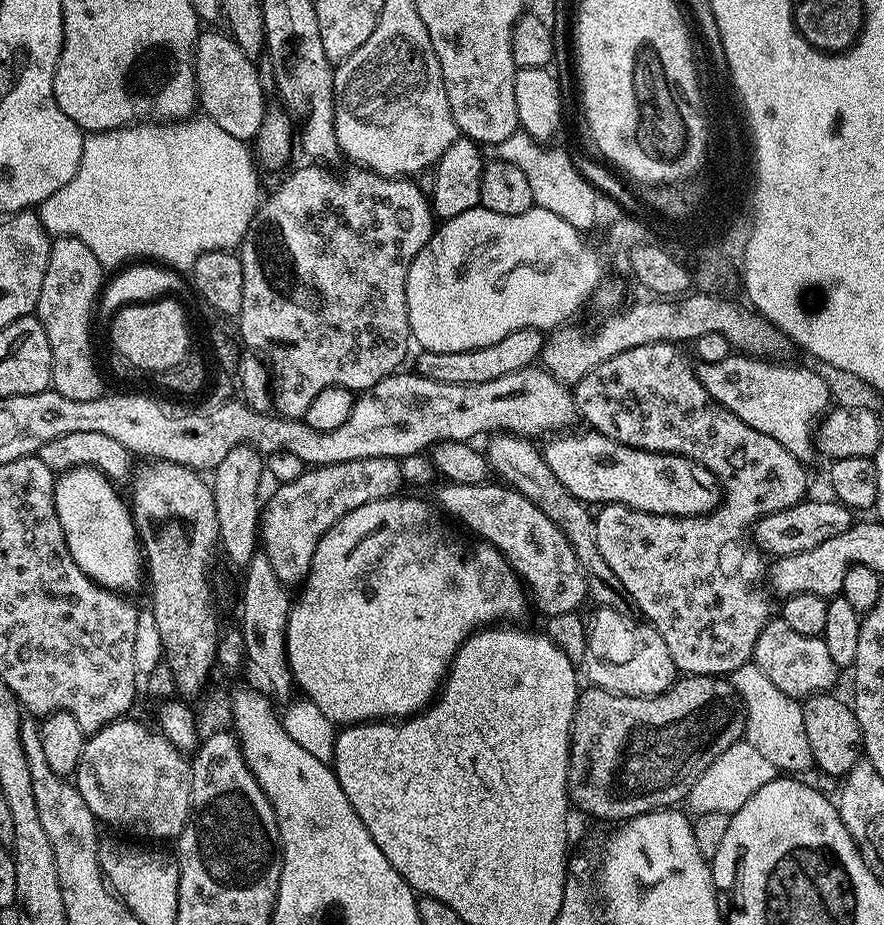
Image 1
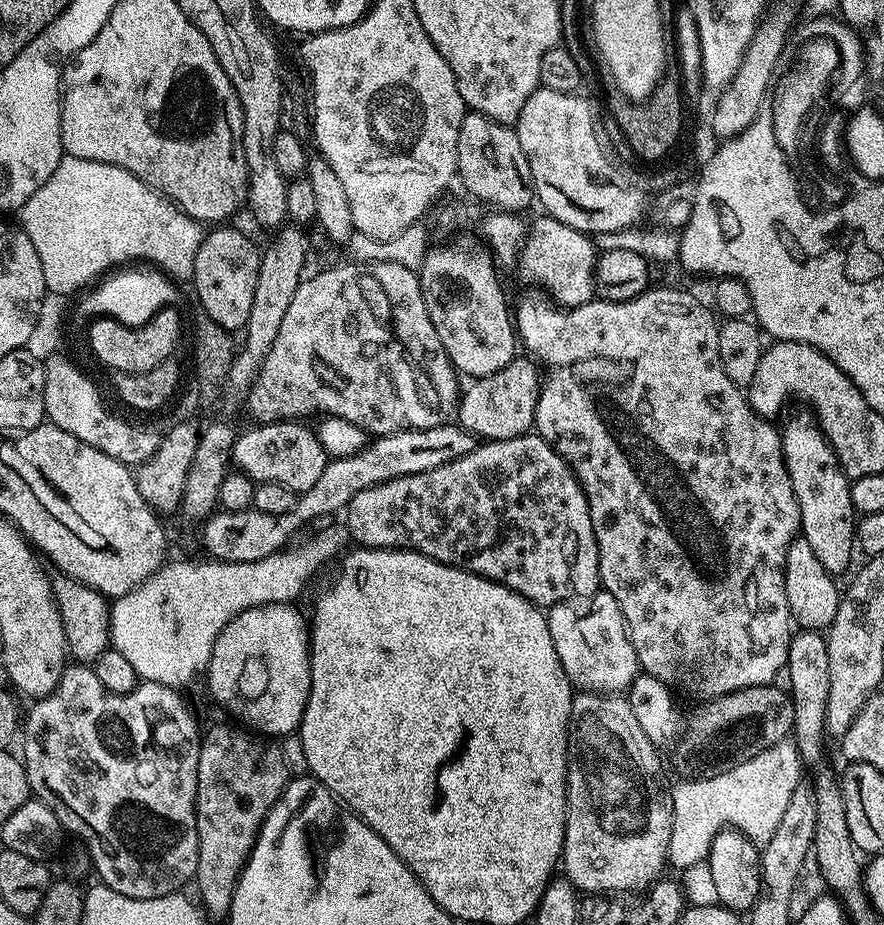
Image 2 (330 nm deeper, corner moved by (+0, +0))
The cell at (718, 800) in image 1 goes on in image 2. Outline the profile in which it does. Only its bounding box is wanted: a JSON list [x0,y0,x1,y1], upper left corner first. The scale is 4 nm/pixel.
[668,739,802,868]

